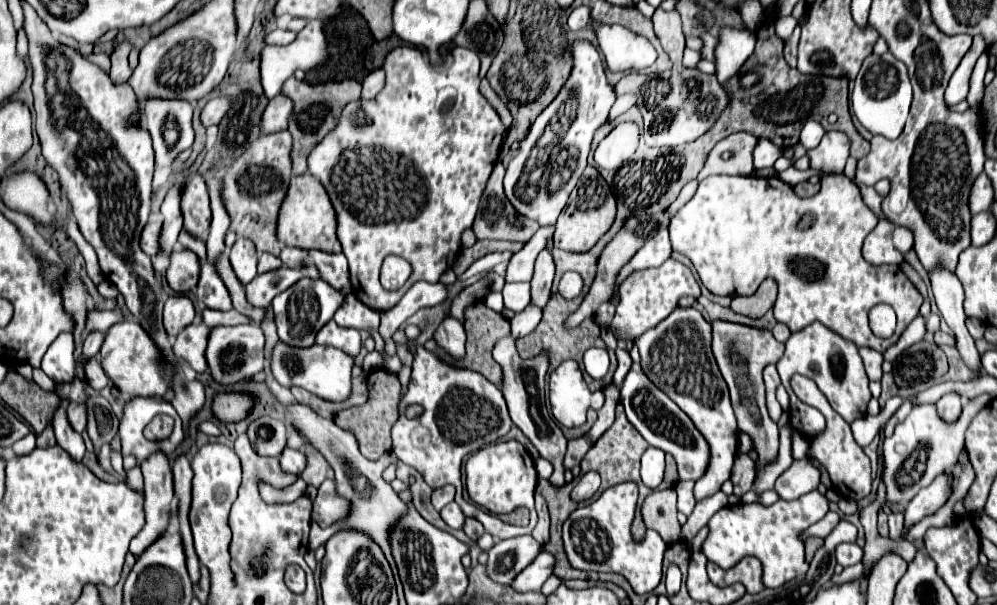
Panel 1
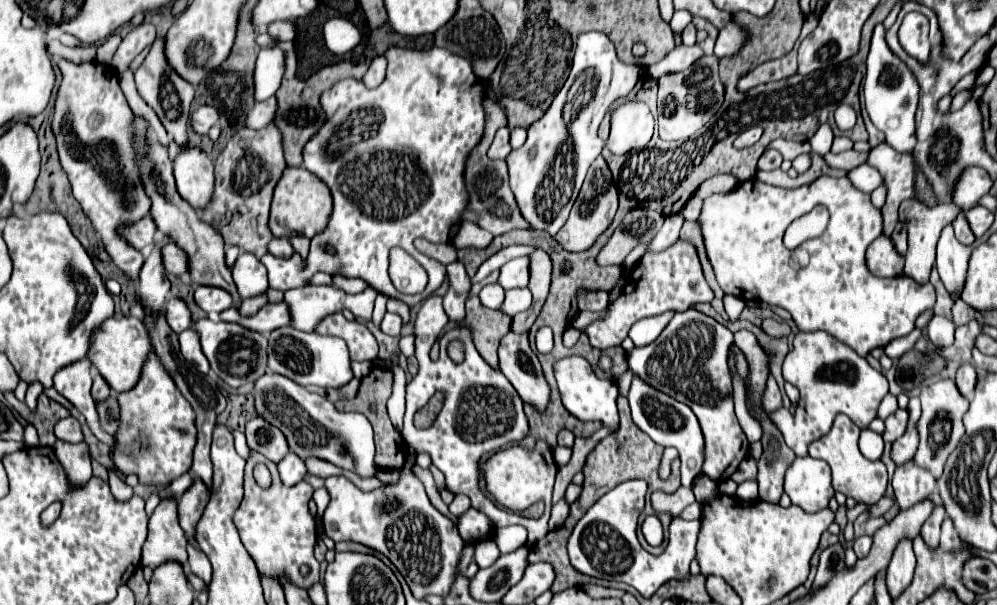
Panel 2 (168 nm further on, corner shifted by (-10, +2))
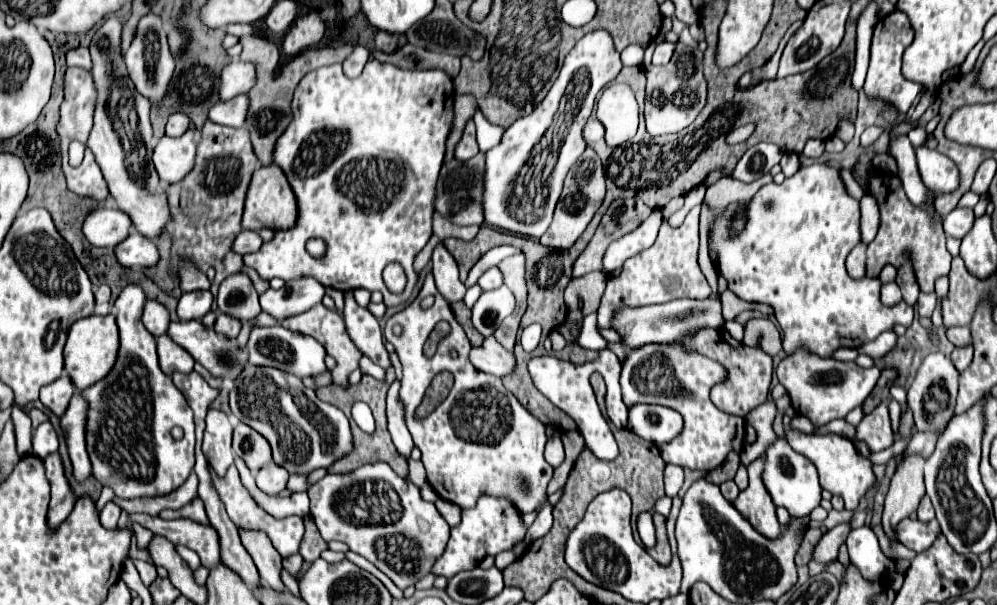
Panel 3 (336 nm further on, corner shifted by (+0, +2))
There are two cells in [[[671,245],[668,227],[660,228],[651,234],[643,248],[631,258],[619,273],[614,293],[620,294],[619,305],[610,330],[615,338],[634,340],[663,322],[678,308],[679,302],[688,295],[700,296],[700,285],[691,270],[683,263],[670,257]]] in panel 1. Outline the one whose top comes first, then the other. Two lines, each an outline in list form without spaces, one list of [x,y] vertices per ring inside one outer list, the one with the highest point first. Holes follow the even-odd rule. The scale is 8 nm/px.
[[[668,227],[660,228],[656,233],[651,234],[643,248],[638,250],[638,253],[631,258],[631,261],[622,268],[614,293],[618,293],[618,286],[621,285],[625,277],[629,276],[630,272],[661,266],[664,261],[670,258],[670,251]]]
[[[671,257],[661,266],[630,272],[618,286],[620,302],[616,306],[617,311],[610,323],[610,330],[617,339],[633,341],[645,331],[663,322],[675,308],[678,308],[683,297],[700,296],[700,285],[697,283],[691,270]]]

